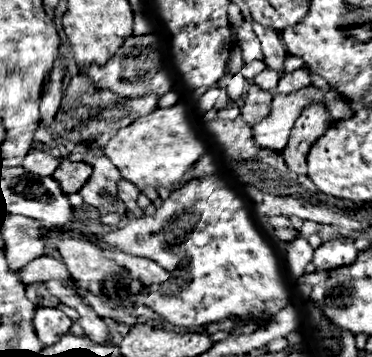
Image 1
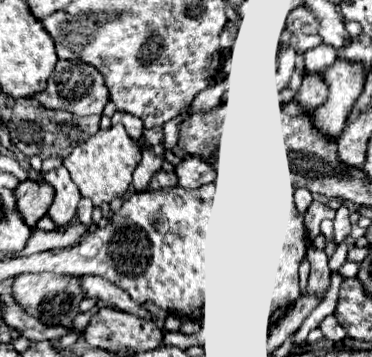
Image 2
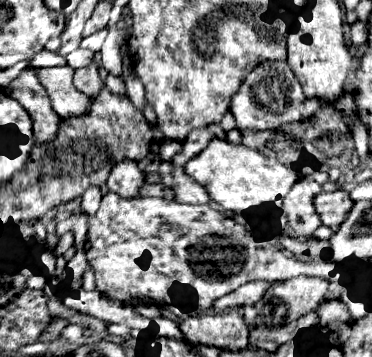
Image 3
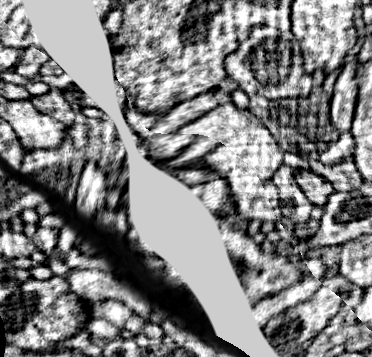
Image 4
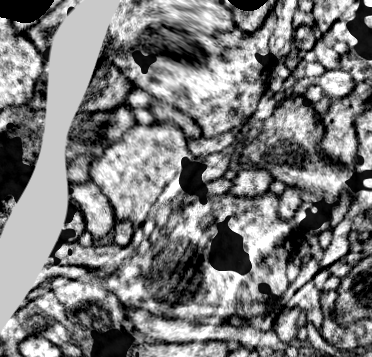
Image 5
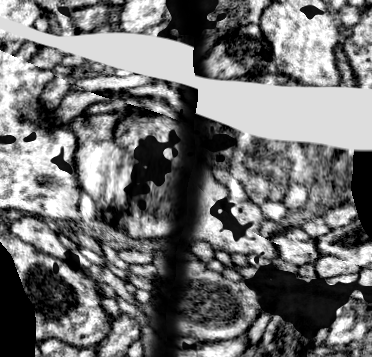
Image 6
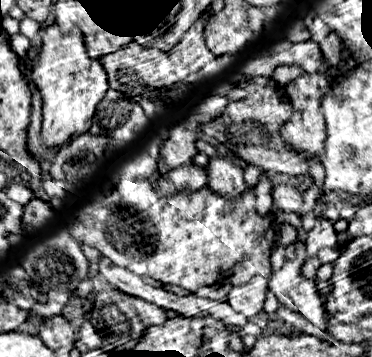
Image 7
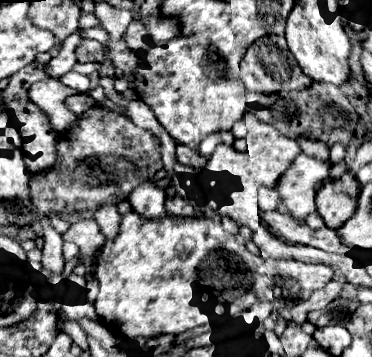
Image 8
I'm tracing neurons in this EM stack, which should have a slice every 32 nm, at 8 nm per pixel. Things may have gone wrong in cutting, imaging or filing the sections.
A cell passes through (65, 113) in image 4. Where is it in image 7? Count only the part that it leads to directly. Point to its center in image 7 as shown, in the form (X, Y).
(282, 76)

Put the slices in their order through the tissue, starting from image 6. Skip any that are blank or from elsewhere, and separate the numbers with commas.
6, 7, 5, 8, 2, 3, 1, 4

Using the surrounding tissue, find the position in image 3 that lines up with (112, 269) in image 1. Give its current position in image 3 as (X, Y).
(280, 295)

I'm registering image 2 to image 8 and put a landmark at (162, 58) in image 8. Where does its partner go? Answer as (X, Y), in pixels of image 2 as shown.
(195, 39)

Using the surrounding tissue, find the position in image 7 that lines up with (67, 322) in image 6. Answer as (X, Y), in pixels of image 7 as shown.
(359, 299)

